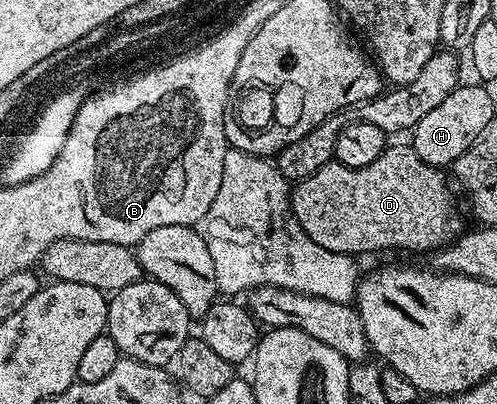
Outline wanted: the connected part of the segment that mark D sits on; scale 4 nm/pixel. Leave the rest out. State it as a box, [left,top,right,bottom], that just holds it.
[291,144,465,255]

